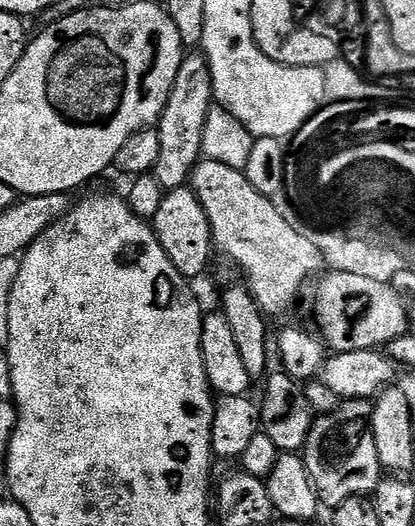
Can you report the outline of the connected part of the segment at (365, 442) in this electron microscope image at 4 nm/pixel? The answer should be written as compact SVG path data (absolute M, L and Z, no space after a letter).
M341 400L340 406L332 413L317 416L313 420L312 430L308 433L302 456L306 471L312 480L312 490L319 495L321 506L335 507L346 503L346 499L375 494L378 483L382 480L382 470L378 459L378 447L374 447L372 401Z

